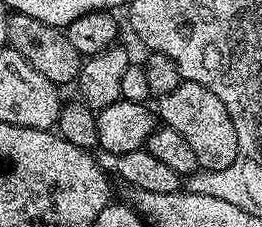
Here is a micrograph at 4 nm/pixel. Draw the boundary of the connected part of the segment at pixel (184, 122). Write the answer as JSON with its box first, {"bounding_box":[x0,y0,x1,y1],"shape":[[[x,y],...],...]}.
{"bounding_box":[157,79,239,173],"shape":[[[180,79],[177,90],[169,90],[169,94],[158,97],[157,116],[166,127],[177,130],[193,154],[197,154],[197,162],[204,173],[220,172],[239,157],[237,146],[237,130],[233,130],[233,118],[229,118],[229,110],[225,110],[225,102],[213,94],[213,90],[205,90],[192,80]]]}

